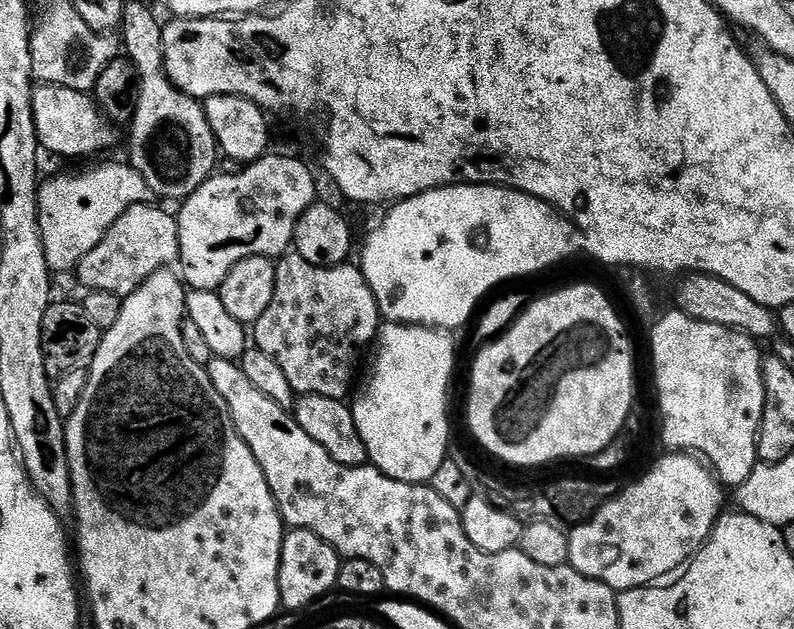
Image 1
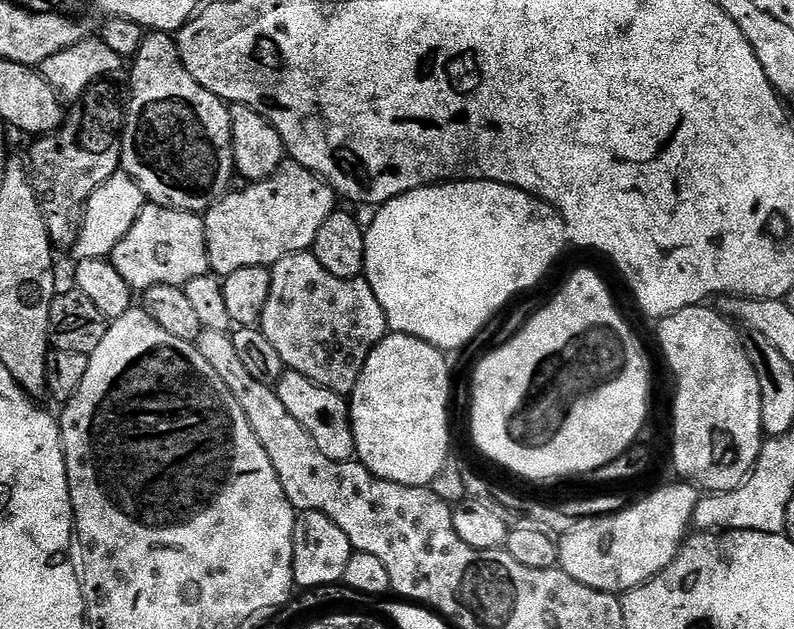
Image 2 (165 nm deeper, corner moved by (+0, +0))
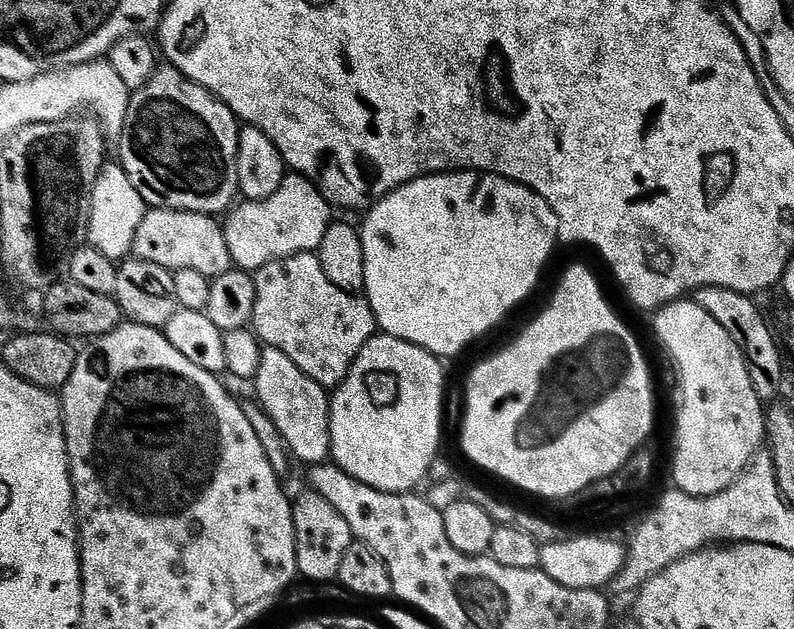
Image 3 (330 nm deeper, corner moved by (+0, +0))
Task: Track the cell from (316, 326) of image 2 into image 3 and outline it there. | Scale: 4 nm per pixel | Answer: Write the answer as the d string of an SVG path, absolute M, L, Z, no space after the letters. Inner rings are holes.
M299 252L296 256L288 256L284 260L270 262L266 266L259 268L255 273L255 277L256 301L254 302L254 314L252 315L251 327L254 329L256 335L260 337L260 343L270 348L282 350L307 376L314 378L314 382L321 384L324 389L335 390L339 388L341 382L350 374L350 370L354 366L354 362L358 358L362 346L366 346L366 342L370 342L372 337L377 335L378 332L376 316L372 312L372 307L368 304L367 299L363 295L353 294L342 290L338 286L334 286L334 282L330 282L330 278L326 276L326 270L322 268L322 262L316 252Z

